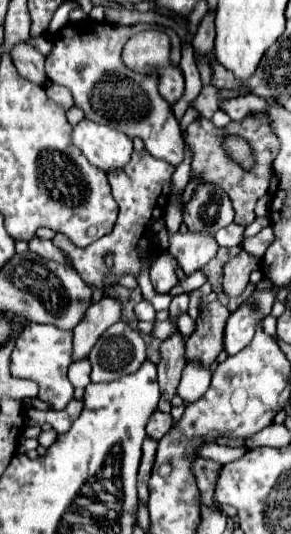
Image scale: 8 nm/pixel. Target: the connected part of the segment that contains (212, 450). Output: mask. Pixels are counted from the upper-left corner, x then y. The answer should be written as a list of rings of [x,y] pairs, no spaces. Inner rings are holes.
[[[215,441],[203,443],[197,449],[195,449],[195,455],[199,457],[211,459],[225,465],[227,462],[231,462],[240,459],[245,453],[246,447],[236,447],[235,449],[229,446],[218,445]]]

